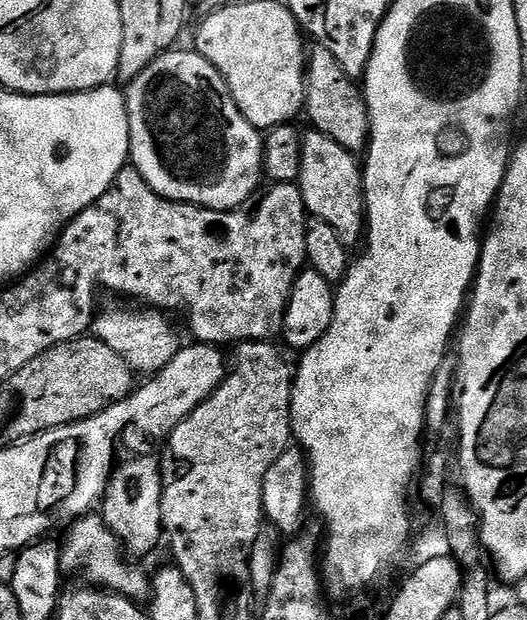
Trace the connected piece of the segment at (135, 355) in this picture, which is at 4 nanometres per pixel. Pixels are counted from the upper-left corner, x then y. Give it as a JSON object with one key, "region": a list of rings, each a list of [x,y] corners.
{"region":[[[108,309],[97,312],[90,328],[91,336],[102,341],[122,357],[137,374],[153,375],[160,372],[174,359],[182,346],[169,319],[158,309]]]}

